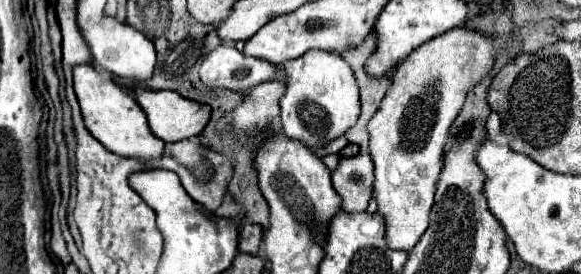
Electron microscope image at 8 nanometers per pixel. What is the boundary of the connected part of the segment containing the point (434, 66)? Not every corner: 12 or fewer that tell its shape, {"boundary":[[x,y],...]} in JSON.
{"boundary":[[456,27],[404,59],[368,123],[386,243],[428,227],[450,127],[498,57],[562,41]]}

